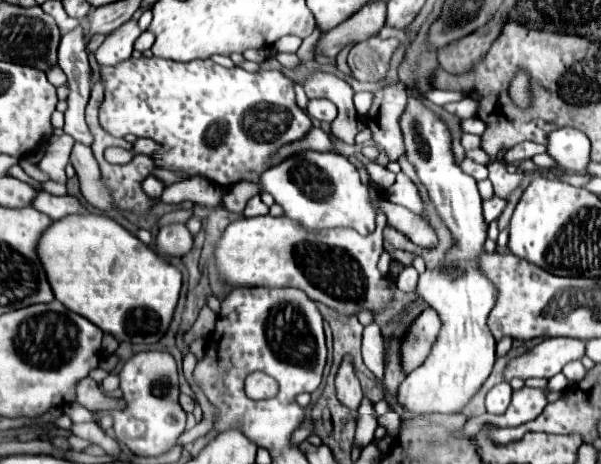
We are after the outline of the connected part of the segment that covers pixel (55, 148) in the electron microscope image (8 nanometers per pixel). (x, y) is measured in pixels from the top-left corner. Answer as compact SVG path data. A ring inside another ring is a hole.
M62 129L54 131L56 135L52 135L48 139L48 149L46 155L42 157L42 161L38 163L38 169L44 171L52 181L56 183L66 183L66 173L64 167L68 165L70 159L70 151L74 145L74 139L70 135L62 135ZM60 135L60 137L58 137Z

